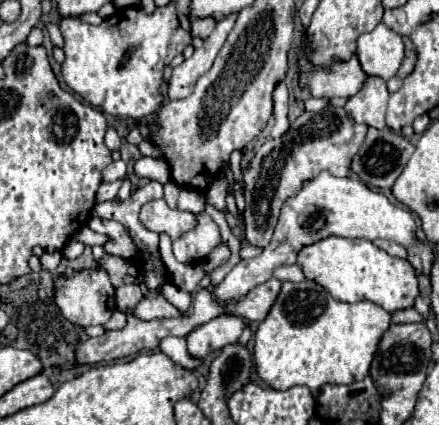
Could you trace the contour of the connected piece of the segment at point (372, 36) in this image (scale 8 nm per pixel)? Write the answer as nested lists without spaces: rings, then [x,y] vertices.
[[[378,24],[372,32],[366,32],[358,38],[356,56],[368,76],[380,76],[388,80],[396,76],[404,58],[402,36],[398,36],[386,24]]]

